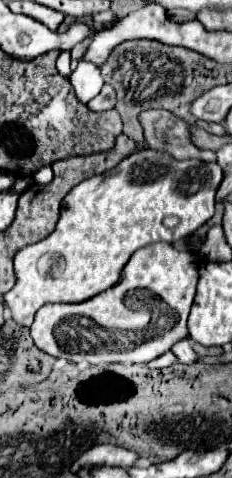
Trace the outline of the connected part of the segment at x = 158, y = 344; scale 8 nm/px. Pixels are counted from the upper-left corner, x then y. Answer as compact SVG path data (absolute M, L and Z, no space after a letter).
M158 242L136 250L126 266L120 272L120 280L96 294L90 300L78 304L48 304L36 312L34 324L30 328L34 344L54 358L66 358L76 364L106 364L106 362L134 362L146 364L166 350L180 338L188 336L186 320L196 294L198 282L198 262L200 258L192 256L186 250L178 250L172 244Z

